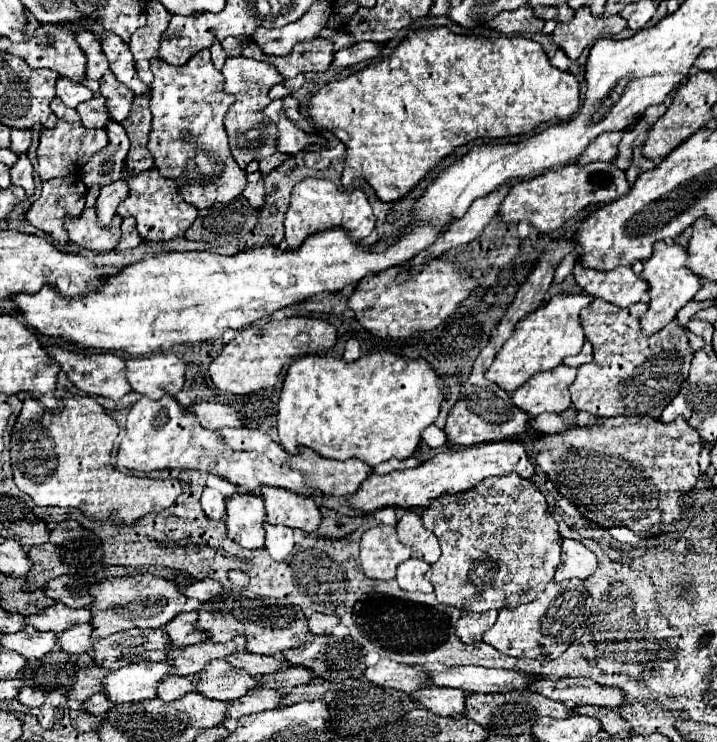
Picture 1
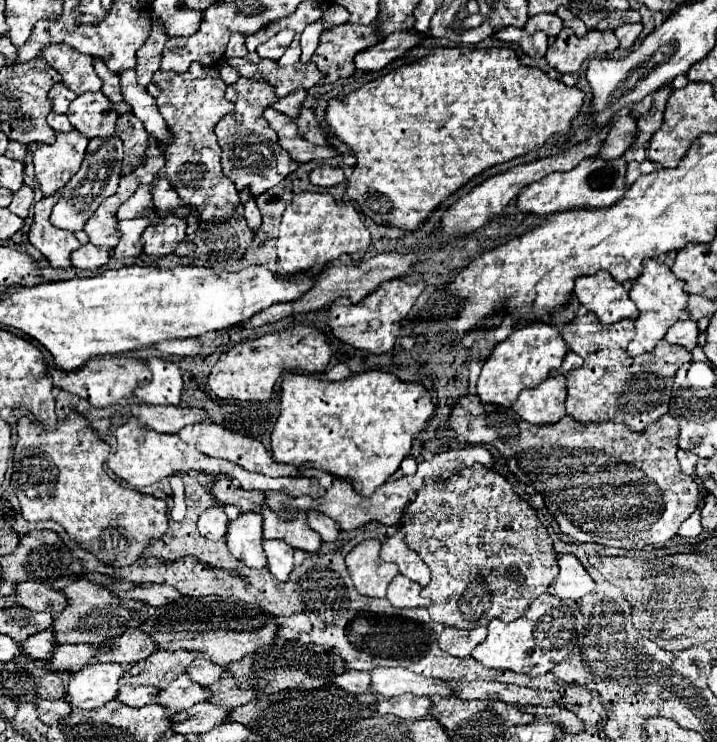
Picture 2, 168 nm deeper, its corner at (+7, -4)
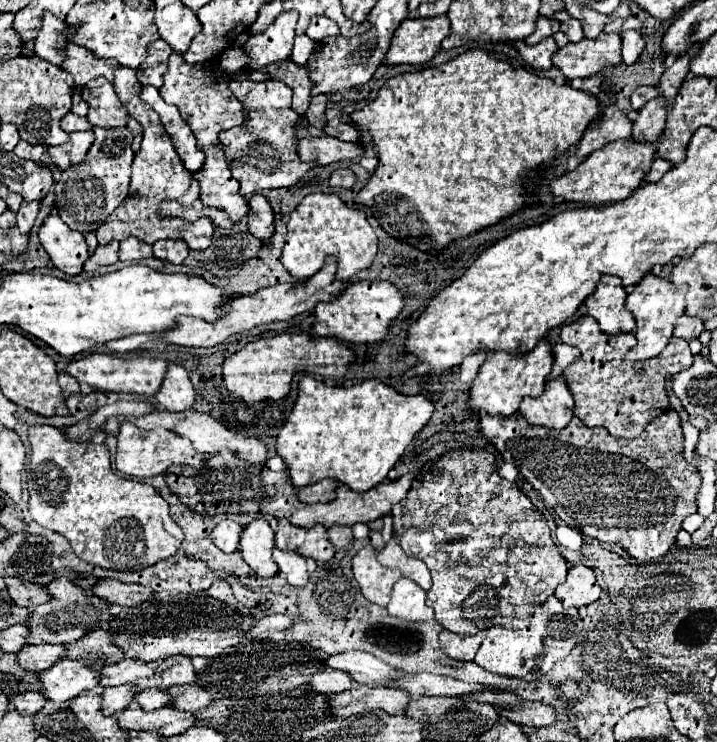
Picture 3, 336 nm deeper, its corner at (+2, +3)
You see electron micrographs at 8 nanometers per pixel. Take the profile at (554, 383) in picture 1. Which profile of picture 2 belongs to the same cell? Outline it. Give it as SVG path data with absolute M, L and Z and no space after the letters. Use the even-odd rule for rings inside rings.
M547 377L535 389L523 389L513 403L513 411L533 425L555 425L565 417L565 377Z

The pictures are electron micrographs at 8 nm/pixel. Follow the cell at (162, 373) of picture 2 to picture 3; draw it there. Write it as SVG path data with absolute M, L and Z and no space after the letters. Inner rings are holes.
M168 362L164 382L154 398L160 410L168 410L168 412L182 412L194 402L194 388L190 384L184 366Z

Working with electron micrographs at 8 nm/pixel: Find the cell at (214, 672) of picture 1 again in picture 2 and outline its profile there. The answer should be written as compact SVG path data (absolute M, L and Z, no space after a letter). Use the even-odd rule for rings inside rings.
M183 673L179 675L179 679L171 681L165 689L159 691L159 695L155 697L155 703L171 711L183 711L187 707L193 707L195 703L205 701L209 695L211 695L209 689L203 689Z

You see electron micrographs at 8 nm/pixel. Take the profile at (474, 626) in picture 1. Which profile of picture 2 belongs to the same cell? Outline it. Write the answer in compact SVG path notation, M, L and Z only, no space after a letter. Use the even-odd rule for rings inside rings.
M445 627L439 637L439 647L453 657L469 657L475 645L479 645L487 635L485 627L477 627L473 631L461 631L453 627Z

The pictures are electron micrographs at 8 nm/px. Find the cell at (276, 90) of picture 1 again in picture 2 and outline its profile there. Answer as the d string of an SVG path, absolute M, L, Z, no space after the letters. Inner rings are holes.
M295 91L295 93L279 99L279 101L273 105L273 109L275 109L275 111L281 111L283 115L287 115L287 117L291 117L291 119L295 119L295 117L299 115L301 107L303 107L305 97L307 97L307 91Z

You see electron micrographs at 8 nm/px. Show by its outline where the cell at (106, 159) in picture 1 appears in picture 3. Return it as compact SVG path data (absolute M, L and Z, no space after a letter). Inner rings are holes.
M94 128L96 140L86 154L82 164L76 164L62 172L62 178L56 184L56 208L60 218L78 232L96 230L106 216L128 196L130 184L130 164L134 160L132 152L132 134L126 128Z

